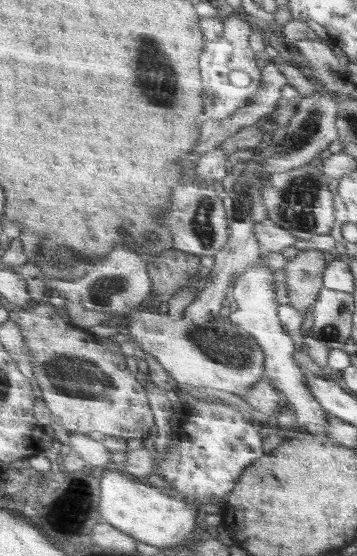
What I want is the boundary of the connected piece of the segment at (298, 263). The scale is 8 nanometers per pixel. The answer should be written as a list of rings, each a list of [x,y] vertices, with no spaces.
[[[316,249],[301,250],[296,257],[289,259],[289,264],[285,266],[285,274],[287,275],[287,283],[289,289],[290,304],[295,309],[306,315],[307,310],[314,308],[318,299],[322,295],[322,291],[326,287],[325,276],[330,268],[332,254],[329,252],[320,252]]]

